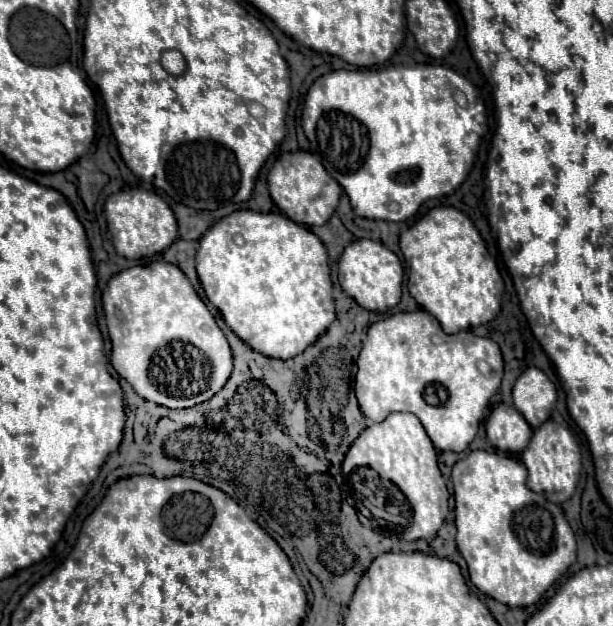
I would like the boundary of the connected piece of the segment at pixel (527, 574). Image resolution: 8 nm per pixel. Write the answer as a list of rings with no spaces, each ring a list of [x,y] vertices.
[[[473,450],[451,472],[457,548],[467,560],[471,582],[511,608],[535,604],[575,562],[575,534],[565,514],[543,494],[527,488],[525,466],[511,456]]]

